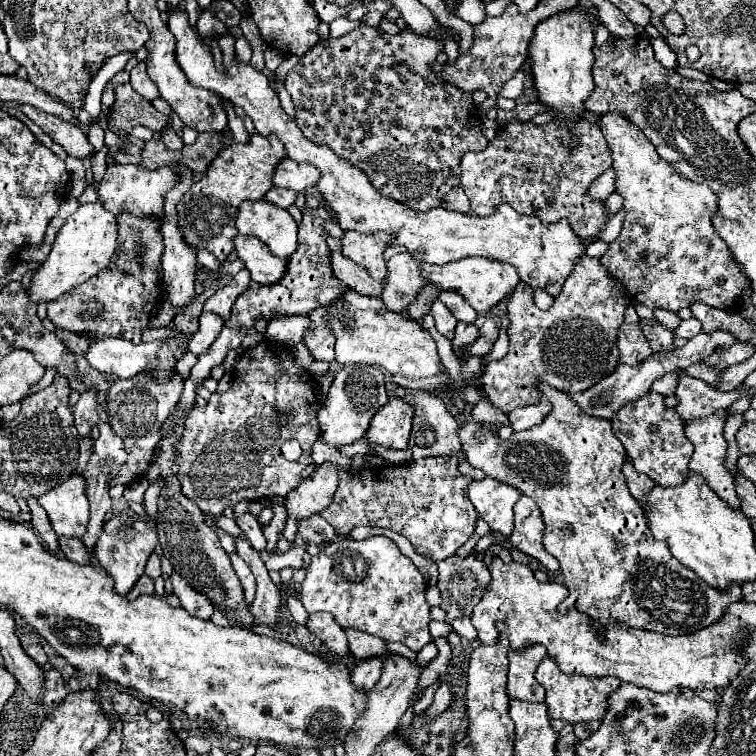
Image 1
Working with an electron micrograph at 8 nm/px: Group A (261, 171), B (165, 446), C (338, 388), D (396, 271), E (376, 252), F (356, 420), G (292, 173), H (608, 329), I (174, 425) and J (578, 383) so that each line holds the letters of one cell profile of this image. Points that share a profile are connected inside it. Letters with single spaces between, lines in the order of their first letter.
A
B I
C F
D
E
G
H J

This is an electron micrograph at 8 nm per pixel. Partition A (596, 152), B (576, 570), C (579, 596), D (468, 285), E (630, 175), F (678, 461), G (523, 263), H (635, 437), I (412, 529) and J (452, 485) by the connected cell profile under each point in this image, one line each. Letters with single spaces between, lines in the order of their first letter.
A
B C
D
E
F H
G
I J

